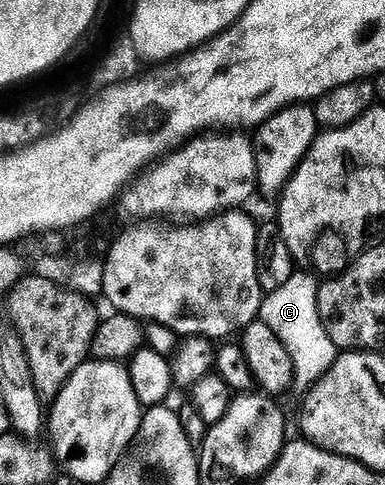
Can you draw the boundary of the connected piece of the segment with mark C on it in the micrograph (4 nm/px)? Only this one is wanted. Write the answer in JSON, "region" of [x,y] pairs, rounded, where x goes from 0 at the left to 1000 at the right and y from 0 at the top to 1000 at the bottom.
{"region":[[[766,561],[756,569],[756,577],[745,577],[745,586],[735,586],[735,594],[686,608],[678,619],[678,645],[673,649],[675,662],[688,664],[694,676],[704,676],[704,685],[714,685],[714,693],[725,693],[725,701],[735,701],[745,726],[756,726],[766,796],[774,806],[782,802],[782,808],[797,808],[865,757],[881,728],[875,711],[849,693],[849,685],[839,676],[839,660],[829,660],[829,627],[823,625],[829,581],[810,563],[803,565]]]}

